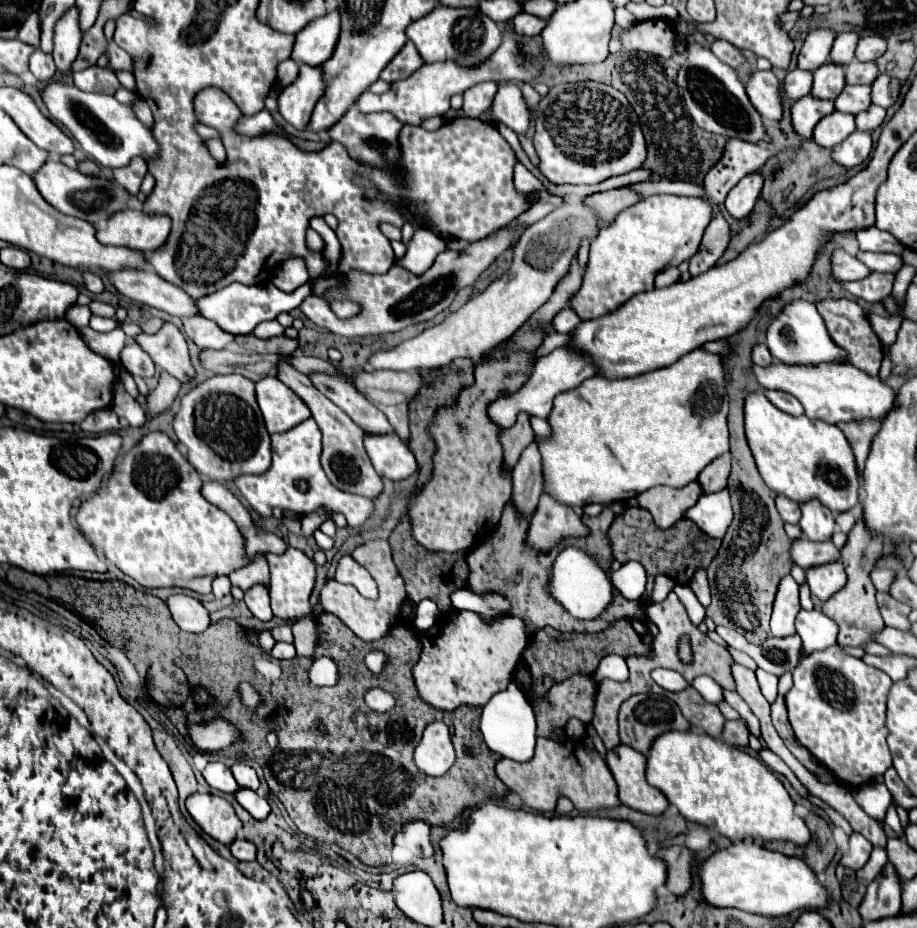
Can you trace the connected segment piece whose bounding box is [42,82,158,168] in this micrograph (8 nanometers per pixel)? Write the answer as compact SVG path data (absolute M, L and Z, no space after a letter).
M52 82L42 90L42 98L54 120L62 122L72 136L80 142L84 152L102 166L120 168L130 162L132 156L148 158L156 154L158 146L152 138L150 128L146 128L132 112L132 108L120 104L114 96L82 92L76 86Z

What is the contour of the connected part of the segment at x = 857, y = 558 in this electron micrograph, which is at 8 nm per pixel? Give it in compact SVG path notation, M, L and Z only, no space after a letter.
M858 518L854 528L848 532L848 542L840 550L840 558L844 562L848 582L828 602L822 604L822 612L830 620L834 620L840 628L840 632L838 632L838 644L840 646L862 646L864 642L872 640L872 632L884 628L884 622L880 618L876 598L874 598L876 590L874 590L870 576L868 576L872 572L876 560L880 558L880 554L882 554L882 536L870 534L868 526L862 522L862 518Z

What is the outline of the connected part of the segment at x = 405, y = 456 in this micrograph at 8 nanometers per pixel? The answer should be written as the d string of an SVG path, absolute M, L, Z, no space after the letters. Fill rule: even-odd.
M364 432L364 448L372 460L374 470L382 478L390 478L398 482L398 480L408 478L418 468L414 454L398 438L396 432L390 432L390 434L366 434Z

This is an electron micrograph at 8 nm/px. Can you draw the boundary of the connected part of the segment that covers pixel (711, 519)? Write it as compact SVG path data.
M728 490L700 496L698 502L684 512L684 518L692 518L692 522L700 526L708 536L724 538L726 528L732 522L732 506Z

